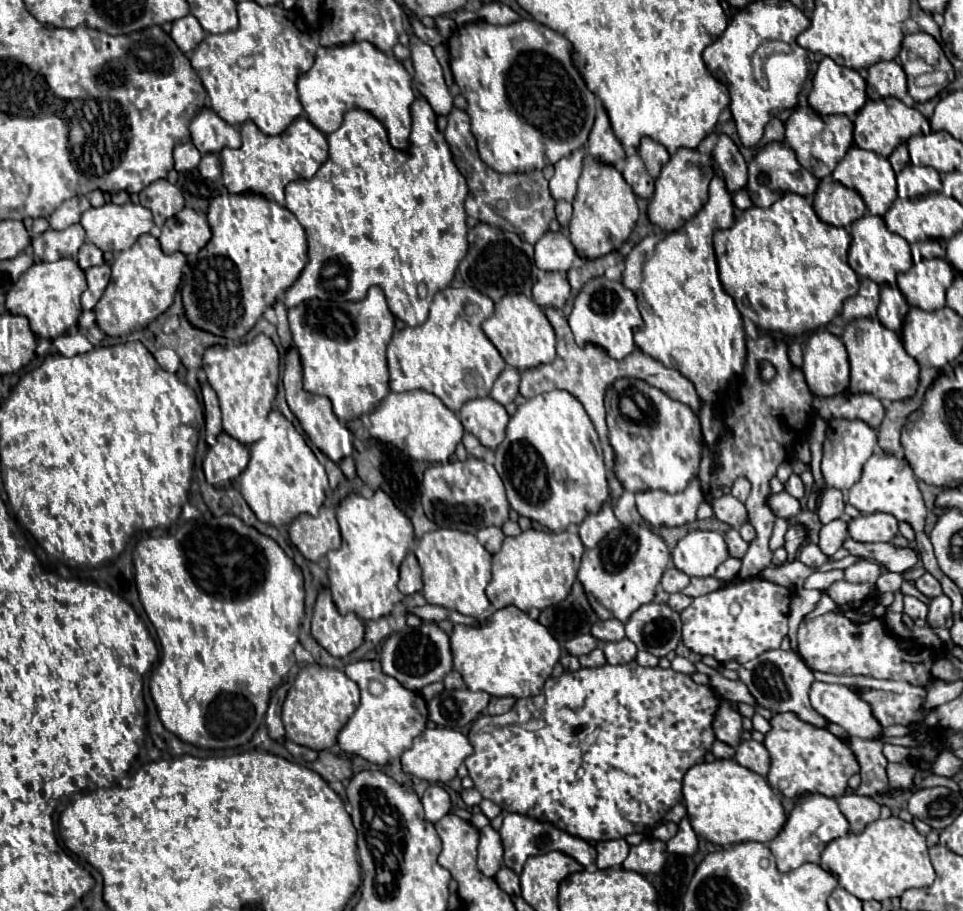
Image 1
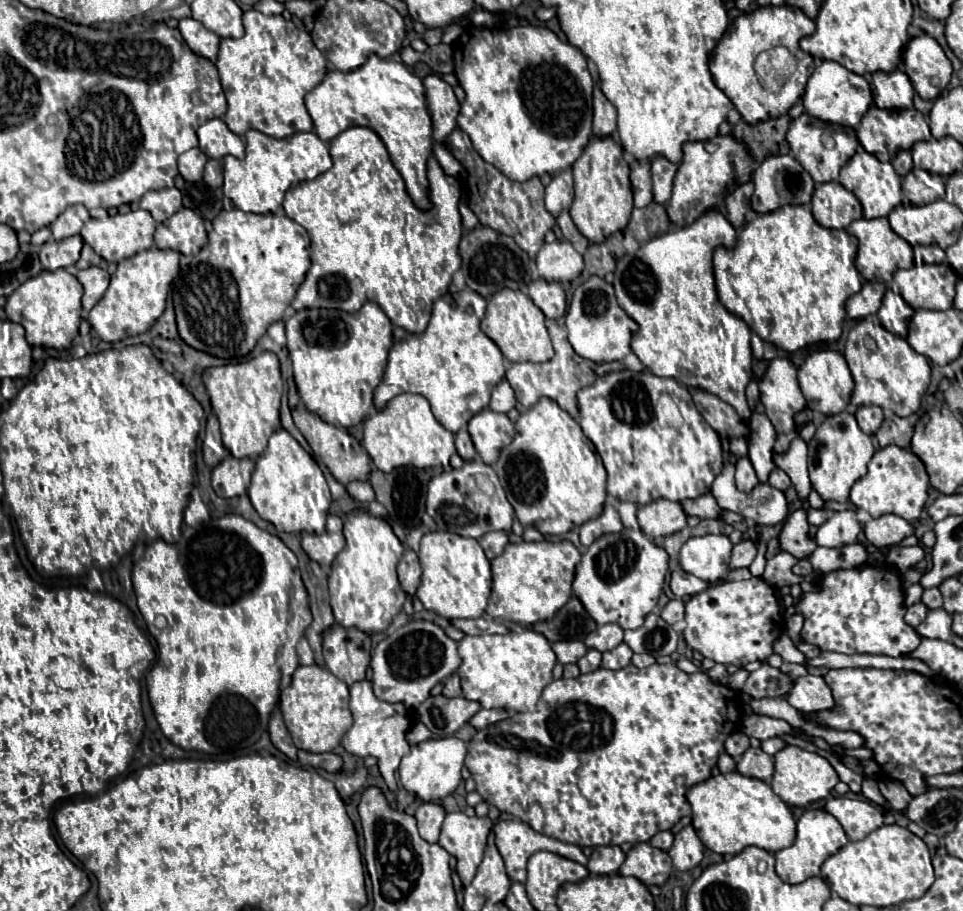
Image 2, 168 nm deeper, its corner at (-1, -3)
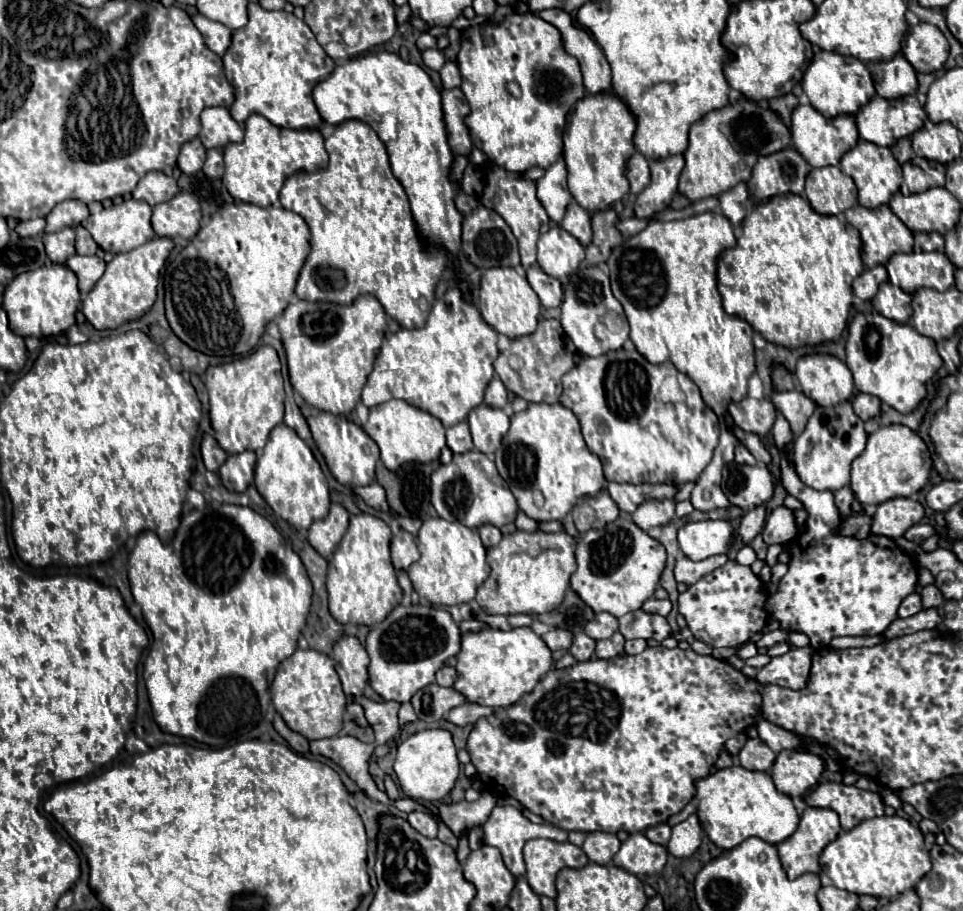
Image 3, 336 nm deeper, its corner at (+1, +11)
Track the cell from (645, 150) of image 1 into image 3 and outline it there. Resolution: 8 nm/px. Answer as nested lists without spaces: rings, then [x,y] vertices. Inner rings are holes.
[[[671,155],[667,159],[653,159],[651,167],[651,183],[637,195],[635,217],[651,217],[657,211],[663,211],[673,193],[677,191],[677,181],[681,175],[685,161],[683,155]]]

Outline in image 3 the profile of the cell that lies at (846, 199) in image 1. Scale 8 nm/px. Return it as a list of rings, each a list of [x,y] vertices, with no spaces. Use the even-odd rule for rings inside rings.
[[[837,167],[811,169],[805,195],[811,207],[821,215],[839,215],[857,205],[857,187],[853,179]]]

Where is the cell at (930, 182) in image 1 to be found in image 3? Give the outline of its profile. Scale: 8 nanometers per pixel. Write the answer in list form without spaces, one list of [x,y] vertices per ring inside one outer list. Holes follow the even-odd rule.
[[[916,157],[902,166],[903,179],[897,193],[907,197],[907,195],[923,193],[933,187],[945,187],[945,173],[945,165],[936,162],[932,164],[925,158]]]

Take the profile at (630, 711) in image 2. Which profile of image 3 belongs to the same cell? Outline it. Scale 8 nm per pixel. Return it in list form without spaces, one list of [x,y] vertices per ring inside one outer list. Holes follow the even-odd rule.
[[[647,647],[639,655],[617,655],[615,659],[589,659],[583,663],[575,663],[569,669],[551,669],[547,671],[535,689],[523,695],[517,703],[505,709],[495,709],[493,715],[481,717],[467,739],[467,753],[471,755],[471,763],[477,767],[477,777],[483,787],[499,797],[513,797],[531,813],[543,817],[547,823],[557,825],[565,831],[605,831],[605,833],[639,833],[651,825],[667,821],[671,815],[679,813],[695,795],[693,781],[699,777],[707,777],[711,767],[715,765],[725,741],[741,731],[745,731],[751,723],[757,721],[757,713],[761,707],[759,683],[755,679],[745,677],[741,671],[733,669],[727,661],[715,659],[711,655],[697,655],[693,649],[665,649],[665,647]]]

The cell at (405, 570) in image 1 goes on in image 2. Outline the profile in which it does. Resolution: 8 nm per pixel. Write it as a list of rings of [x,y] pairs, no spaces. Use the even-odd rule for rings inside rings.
[[[407,549],[397,565],[397,573],[399,573],[399,583],[401,583],[401,589],[409,595],[415,595],[417,587],[419,587],[419,581],[421,581],[421,565],[419,565],[419,559],[417,559],[417,553]]]

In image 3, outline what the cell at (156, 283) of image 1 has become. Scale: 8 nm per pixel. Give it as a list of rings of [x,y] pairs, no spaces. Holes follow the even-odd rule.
[[[153,237],[151,241],[129,253],[115,255],[113,261],[107,263],[103,277],[97,281],[97,285],[83,301],[81,311],[87,317],[87,321],[95,329],[117,329],[127,321],[135,321],[143,317],[157,299],[159,271],[165,265],[171,249],[173,249],[173,241],[169,237]]]

